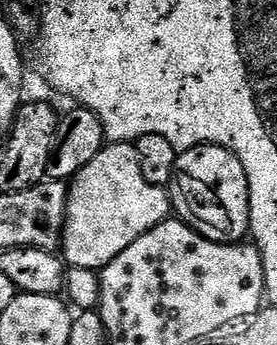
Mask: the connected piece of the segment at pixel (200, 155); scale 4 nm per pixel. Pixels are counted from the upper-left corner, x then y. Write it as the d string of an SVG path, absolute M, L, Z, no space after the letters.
M198 145L182 150L175 159L175 176L169 186L169 196L174 212L190 223L205 239L222 245L238 245L248 236L251 228L251 188L247 182L245 167L225 147Z

